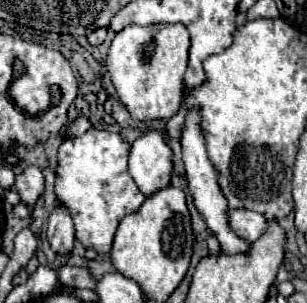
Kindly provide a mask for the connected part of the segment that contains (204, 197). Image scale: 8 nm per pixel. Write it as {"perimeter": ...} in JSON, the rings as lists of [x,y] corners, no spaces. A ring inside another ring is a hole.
{"perimeter":[[[190,110],[186,122],[184,122],[184,132],[182,132],[182,160],[184,160],[184,168],[186,168],[186,178],[188,178],[188,188],[194,196],[194,204],[198,208],[198,212],[202,214],[206,226],[218,236],[220,240],[220,248],[222,252],[226,254],[236,254],[236,252],[246,252],[248,250],[248,242],[238,238],[230,226],[228,226],[228,204],[226,204],[226,198],[216,182],[216,170],[214,166],[210,164],[208,156],[206,156],[206,144],[204,144],[204,136],[202,136],[202,130],[200,130],[200,116],[198,116],[198,110]]]}

